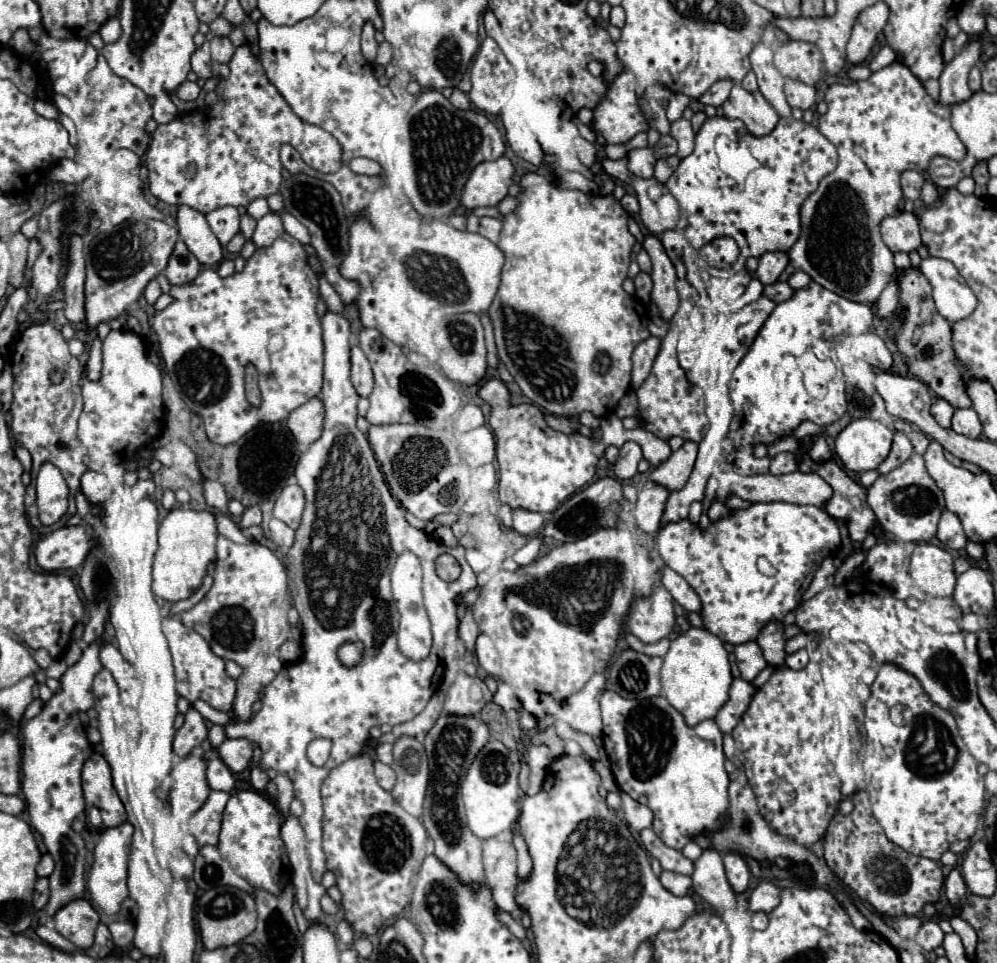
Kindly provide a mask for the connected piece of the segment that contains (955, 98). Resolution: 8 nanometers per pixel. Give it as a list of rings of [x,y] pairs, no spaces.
[[[973,39],[959,55],[955,55],[949,63],[945,63],[945,69],[939,77],[941,103],[949,103],[949,105],[963,103],[973,95],[973,91],[967,85],[967,75],[971,67],[979,61],[979,57],[981,57],[981,41]]]

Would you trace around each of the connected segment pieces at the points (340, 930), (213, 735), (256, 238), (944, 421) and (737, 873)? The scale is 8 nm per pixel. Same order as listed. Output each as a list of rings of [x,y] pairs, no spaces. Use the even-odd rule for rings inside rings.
[[[341,921],[341,923],[339,923],[339,927],[337,927],[337,937],[339,937],[339,941],[341,941],[343,945],[351,945],[351,943],[353,943],[355,933],[353,933],[353,929],[351,929],[351,925],[349,925],[347,921]]]
[[[213,725],[211,729],[209,729],[209,741],[211,741],[211,745],[217,749],[223,741],[227,739],[227,735],[225,735],[225,727],[223,725]]]
[[[267,213],[257,221],[257,229],[253,233],[253,243],[257,247],[269,247],[279,235],[283,235],[283,221],[277,213]]]
[[[937,399],[937,401],[931,405],[931,415],[935,417],[935,421],[937,421],[941,427],[949,427],[949,425],[951,425],[953,411],[955,411],[955,409],[953,409],[945,399]]]
[[[727,853],[727,855],[723,855],[723,863],[725,863],[725,871],[727,871],[727,879],[729,879],[731,887],[735,889],[735,893],[743,893],[749,885],[749,877],[751,877],[745,859],[741,859],[741,855],[737,855],[737,853]]]

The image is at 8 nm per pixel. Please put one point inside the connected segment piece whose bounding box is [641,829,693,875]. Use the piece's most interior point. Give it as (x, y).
(671, 860)

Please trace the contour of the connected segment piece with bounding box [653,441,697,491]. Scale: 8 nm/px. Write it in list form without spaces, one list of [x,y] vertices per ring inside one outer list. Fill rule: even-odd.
[[[685,441],[681,449],[677,449],[665,463],[653,469],[653,481],[665,485],[669,491],[681,489],[693,471],[695,457],[697,457],[697,443]]]

